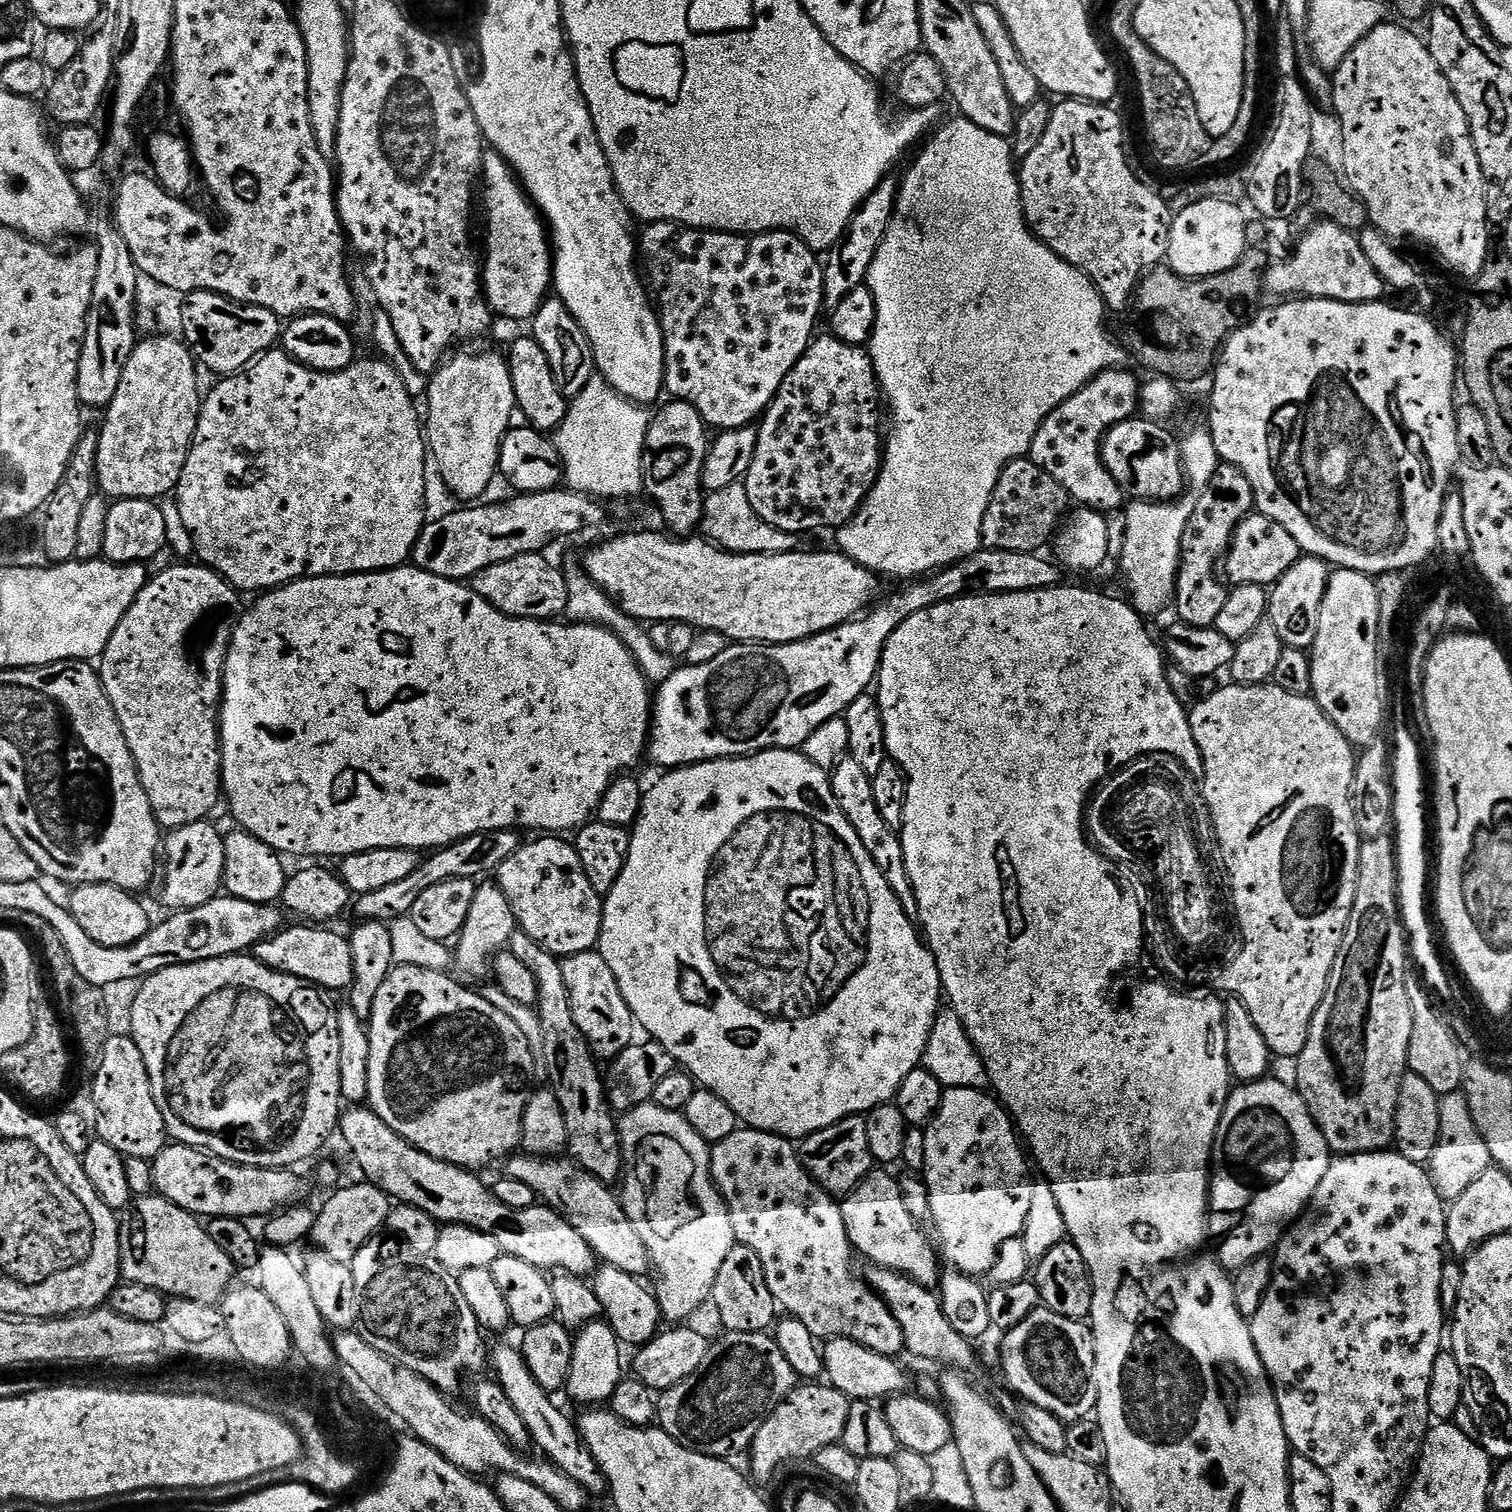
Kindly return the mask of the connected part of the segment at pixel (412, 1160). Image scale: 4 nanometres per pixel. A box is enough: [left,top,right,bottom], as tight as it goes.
[338,1106,598,1277]

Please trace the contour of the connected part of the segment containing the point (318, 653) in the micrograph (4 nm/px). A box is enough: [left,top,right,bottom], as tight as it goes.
[220,566,654,858]

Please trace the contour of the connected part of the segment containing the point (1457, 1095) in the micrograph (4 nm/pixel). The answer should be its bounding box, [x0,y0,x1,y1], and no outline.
[1430,1091,1492,1202]

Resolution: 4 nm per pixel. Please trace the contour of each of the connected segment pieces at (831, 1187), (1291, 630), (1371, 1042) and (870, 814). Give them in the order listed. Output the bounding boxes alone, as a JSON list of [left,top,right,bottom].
[[799,1115,874,1198],[1266,554,1329,650],[1295,835,1414,1156],[830,758,920,922]]

